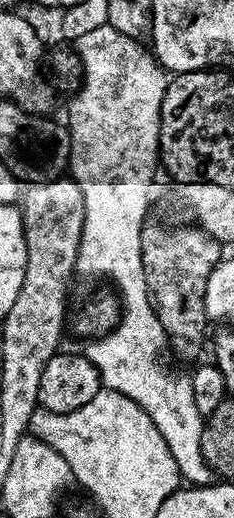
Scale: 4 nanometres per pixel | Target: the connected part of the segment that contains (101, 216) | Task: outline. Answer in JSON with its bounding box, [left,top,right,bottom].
[68,23,212,486]

